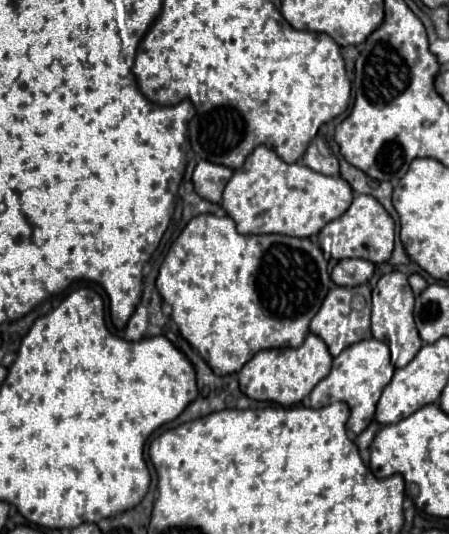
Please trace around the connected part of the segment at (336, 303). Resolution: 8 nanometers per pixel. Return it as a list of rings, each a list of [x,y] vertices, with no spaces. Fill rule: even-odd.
[[[358,285],[358,287],[332,287],[320,307],[320,311],[314,315],[310,321],[310,331],[320,335],[332,357],[336,357],[342,349],[350,347],[352,343],[358,343],[362,339],[370,339],[370,287],[368,285]],[[362,303],[362,305],[356,305]]]

